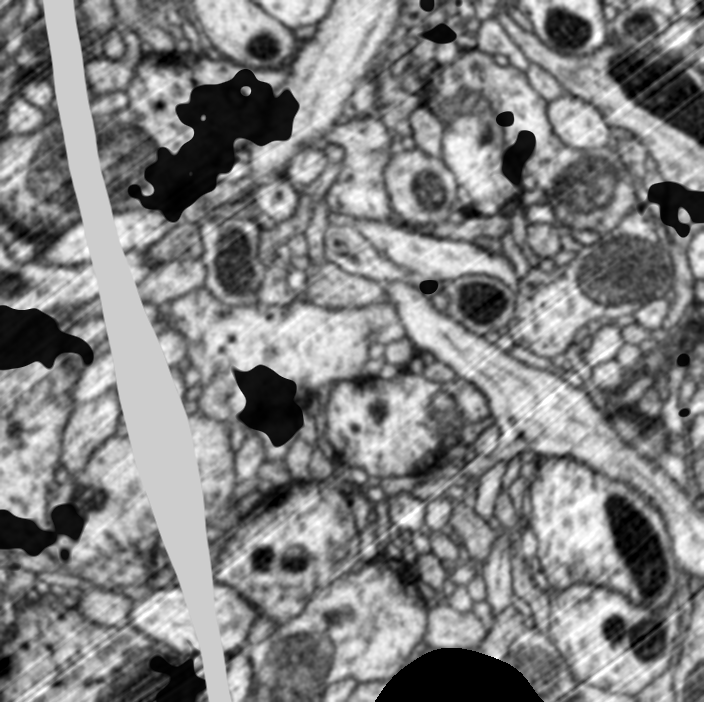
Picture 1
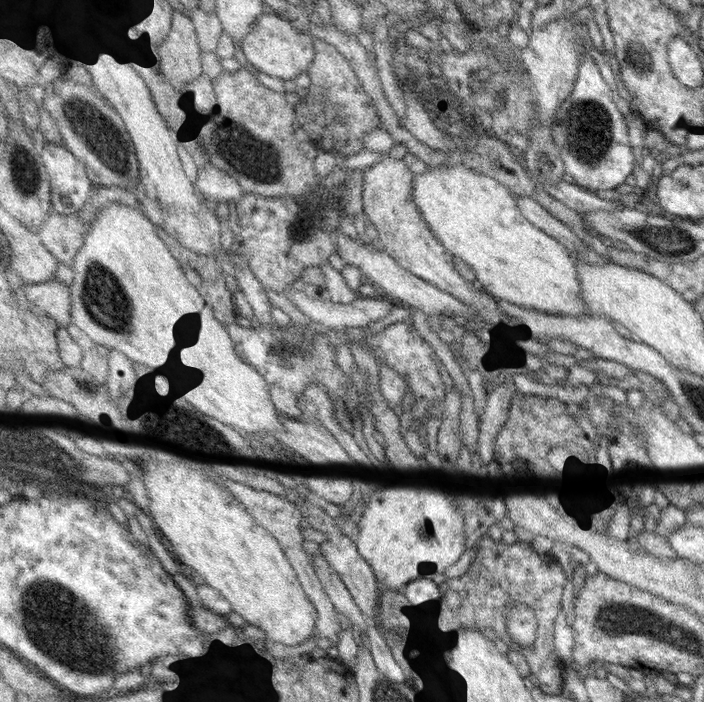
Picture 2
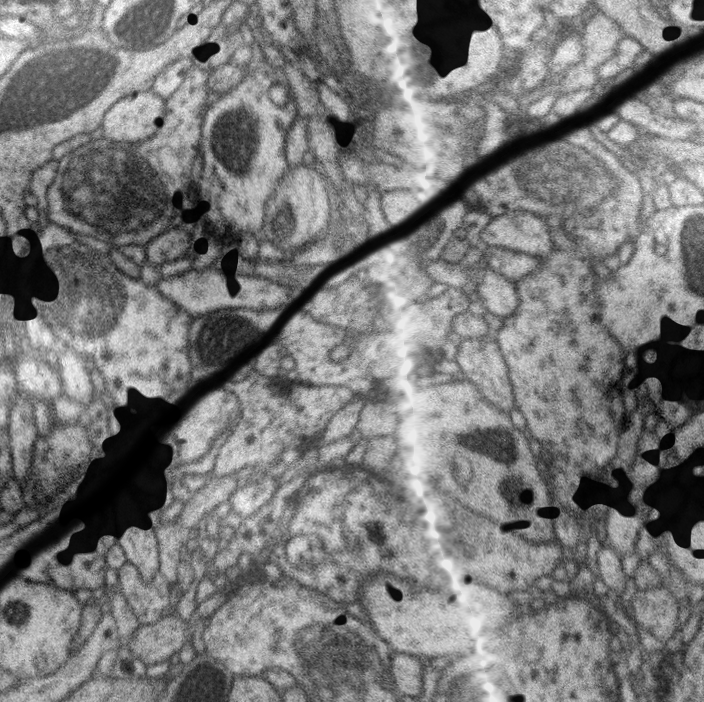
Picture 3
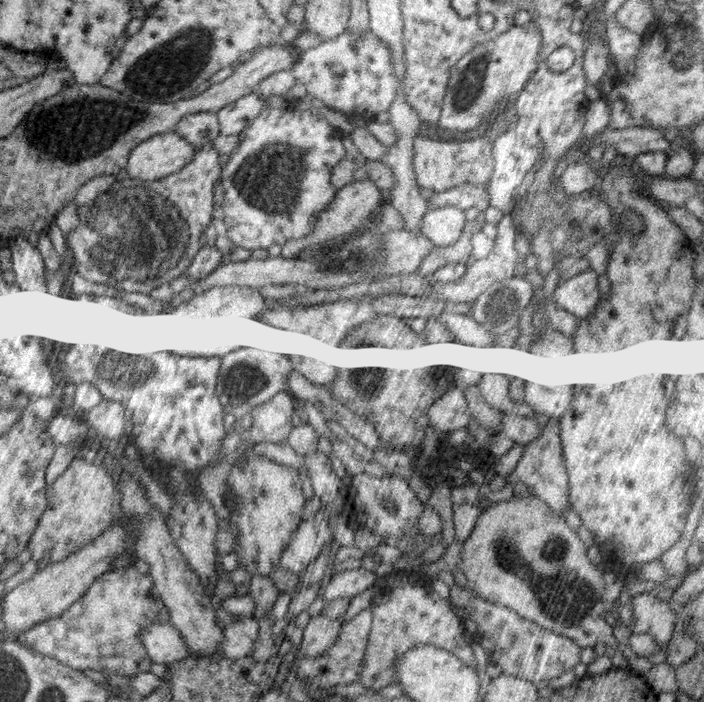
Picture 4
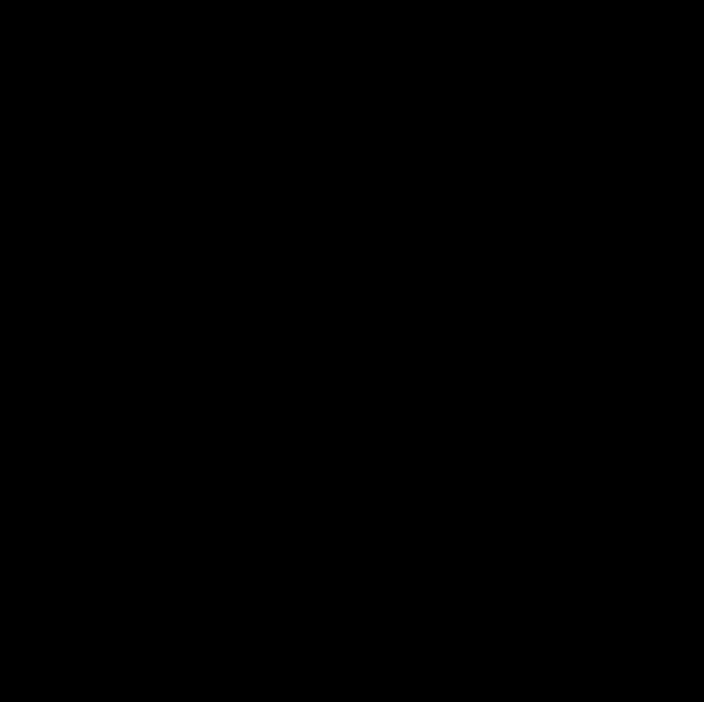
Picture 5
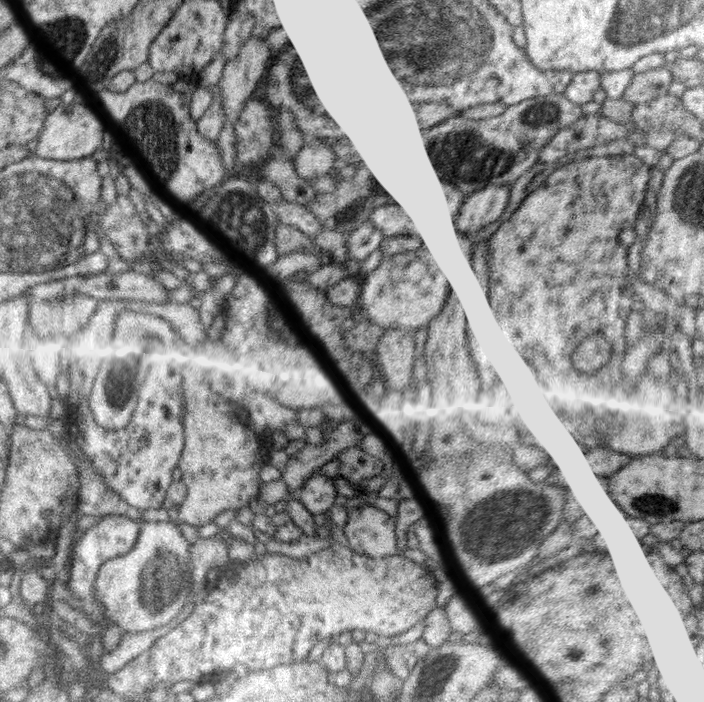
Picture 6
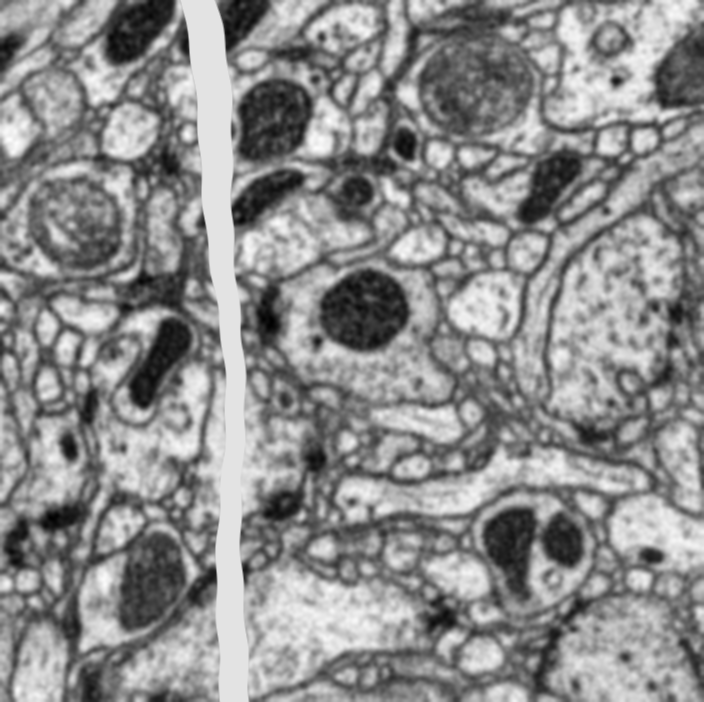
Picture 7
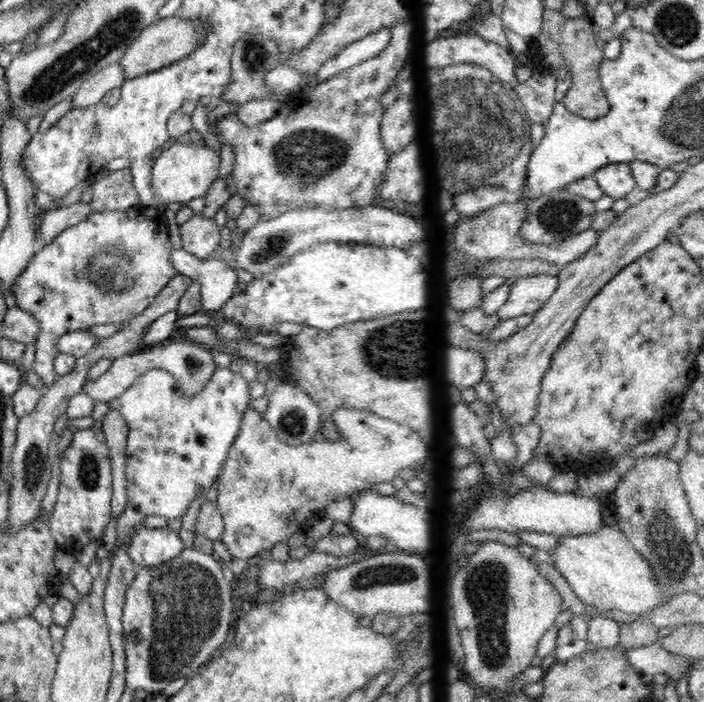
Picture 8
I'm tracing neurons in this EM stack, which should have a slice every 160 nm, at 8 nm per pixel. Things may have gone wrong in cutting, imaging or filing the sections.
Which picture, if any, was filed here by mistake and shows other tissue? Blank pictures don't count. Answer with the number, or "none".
2

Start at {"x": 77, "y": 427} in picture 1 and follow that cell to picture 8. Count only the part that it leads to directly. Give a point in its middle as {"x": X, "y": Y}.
{"x": 518, "y": 362}

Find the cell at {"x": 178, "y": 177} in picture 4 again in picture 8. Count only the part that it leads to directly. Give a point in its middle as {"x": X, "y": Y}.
{"x": 107, "y": 271}

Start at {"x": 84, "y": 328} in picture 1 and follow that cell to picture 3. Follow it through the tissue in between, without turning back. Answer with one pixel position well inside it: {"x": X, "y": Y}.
{"x": 499, "y": 294}

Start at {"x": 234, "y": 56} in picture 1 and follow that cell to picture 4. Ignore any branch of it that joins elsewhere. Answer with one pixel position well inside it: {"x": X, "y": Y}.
{"x": 489, "y": 74}

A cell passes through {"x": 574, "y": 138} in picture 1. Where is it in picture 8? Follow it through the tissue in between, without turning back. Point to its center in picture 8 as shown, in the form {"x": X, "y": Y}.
{"x": 185, "y": 172}

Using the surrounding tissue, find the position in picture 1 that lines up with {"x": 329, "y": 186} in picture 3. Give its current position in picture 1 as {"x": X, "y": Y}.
{"x": 378, "y": 146}

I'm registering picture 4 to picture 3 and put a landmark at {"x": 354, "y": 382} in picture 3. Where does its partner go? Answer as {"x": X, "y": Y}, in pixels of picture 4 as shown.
{"x": 411, "y": 478}

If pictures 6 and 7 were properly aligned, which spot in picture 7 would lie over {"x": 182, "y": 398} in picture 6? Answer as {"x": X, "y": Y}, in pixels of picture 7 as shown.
{"x": 207, "y": 406}

